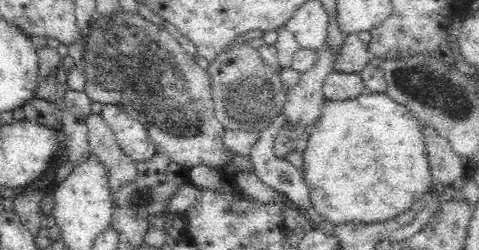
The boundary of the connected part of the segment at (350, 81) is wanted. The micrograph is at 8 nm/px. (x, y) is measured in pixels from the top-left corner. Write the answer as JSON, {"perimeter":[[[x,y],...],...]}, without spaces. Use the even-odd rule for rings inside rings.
{"perimeter":[[[333,71],[328,74],[323,84],[325,100],[348,101],[367,93],[364,79],[360,74]]]}

